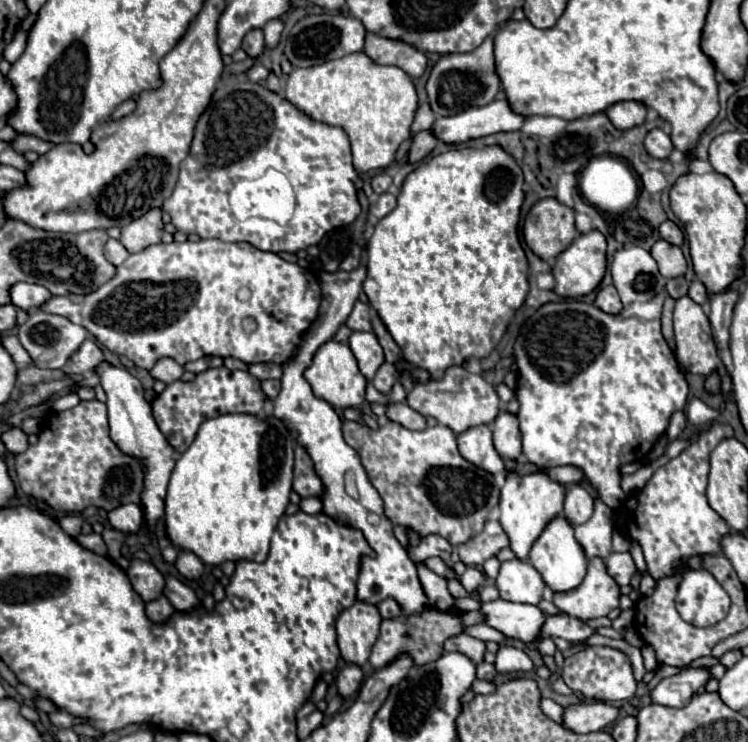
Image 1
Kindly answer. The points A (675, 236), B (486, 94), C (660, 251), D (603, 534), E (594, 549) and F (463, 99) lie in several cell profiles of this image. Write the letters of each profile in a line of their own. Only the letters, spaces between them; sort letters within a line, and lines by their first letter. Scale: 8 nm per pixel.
A
B F
C
D E

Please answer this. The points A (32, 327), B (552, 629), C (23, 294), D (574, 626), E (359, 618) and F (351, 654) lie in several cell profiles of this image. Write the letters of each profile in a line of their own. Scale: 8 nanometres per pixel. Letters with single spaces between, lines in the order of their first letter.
A
B D
C
E F

